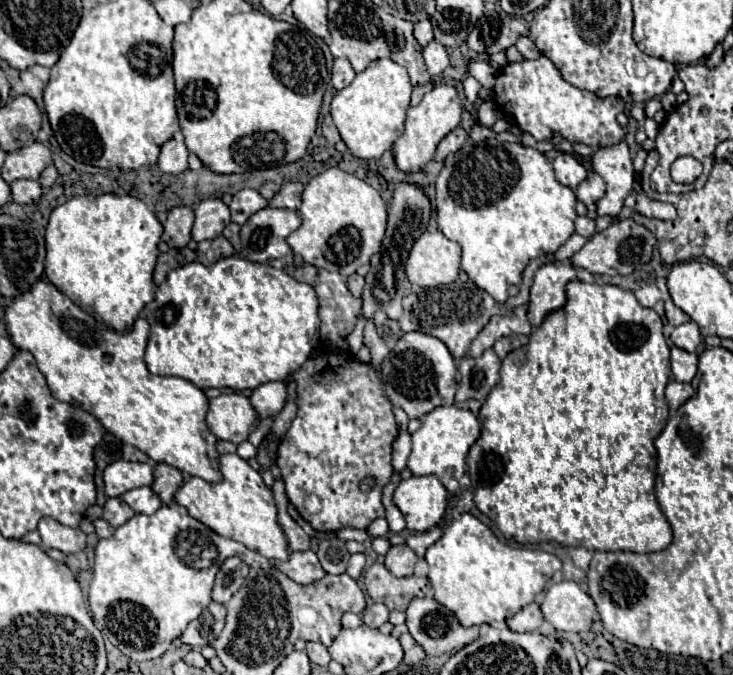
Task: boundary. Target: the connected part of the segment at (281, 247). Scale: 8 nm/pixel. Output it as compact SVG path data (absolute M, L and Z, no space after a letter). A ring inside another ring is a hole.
M262 208L252 214L240 228L240 256L252 262L266 262L282 258L290 252L286 236L302 224L298 212Z

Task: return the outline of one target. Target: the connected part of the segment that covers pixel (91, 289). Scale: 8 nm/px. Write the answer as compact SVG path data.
M128 194L74 196L50 214L44 276L58 284L84 312L98 316L118 332L126 332L142 308L154 300L152 272L160 236L162 224L140 198Z

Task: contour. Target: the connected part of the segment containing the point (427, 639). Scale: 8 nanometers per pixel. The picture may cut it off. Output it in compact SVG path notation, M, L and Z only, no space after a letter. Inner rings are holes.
M414 598L408 608L406 608L406 626L412 634L412 638L424 648L426 654L430 656L440 656L440 654L450 654L458 648L462 648L464 644L470 644L470 640L478 638L480 628L478 626L470 626L464 628L458 618L444 608L442 604L438 604L434 598Z

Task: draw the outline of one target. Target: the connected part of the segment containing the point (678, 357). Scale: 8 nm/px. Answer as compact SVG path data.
M672 346L672 376L678 382L690 382L696 376L698 356Z

